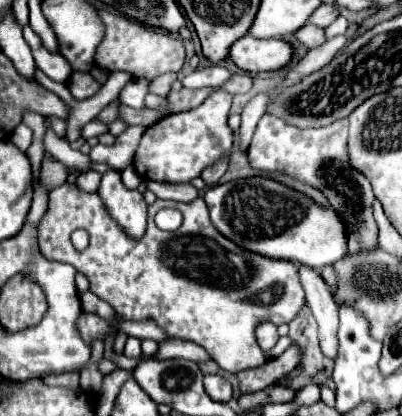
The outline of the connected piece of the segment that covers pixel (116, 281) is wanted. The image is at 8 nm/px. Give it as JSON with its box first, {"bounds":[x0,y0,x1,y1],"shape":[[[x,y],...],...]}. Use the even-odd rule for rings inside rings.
{"bounds":[39,184,305,372],"shape":[[[63,184],[51,190],[49,210],[39,226],[39,248],[45,258],[67,262],[77,268],[79,274],[87,276],[91,284],[91,292],[95,292],[101,300],[105,300],[113,310],[117,320],[155,320],[169,336],[177,336],[181,340],[190,340],[203,346],[211,360],[215,360],[221,370],[241,372],[247,368],[257,368],[265,364],[263,350],[257,346],[255,328],[261,322],[289,324],[305,306],[305,292],[299,282],[297,266],[293,262],[265,258],[261,254],[253,254],[249,250],[241,250],[235,242],[229,242],[209,220],[209,208],[203,198],[197,198],[189,204],[155,200],[149,206],[149,226],[143,238],[129,238],[101,202],[97,192],[83,192],[75,184]],[[161,208],[177,208],[183,214],[183,224],[177,232],[163,232],[155,226],[153,216]],[[83,228],[89,232],[89,246],[85,250],[75,250],[71,244],[73,230]]]}

